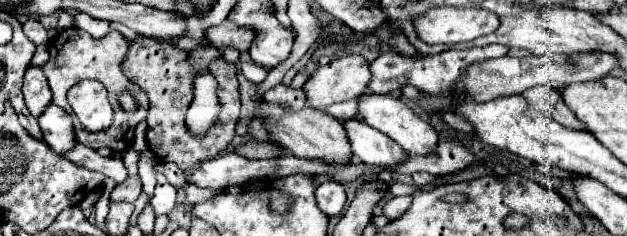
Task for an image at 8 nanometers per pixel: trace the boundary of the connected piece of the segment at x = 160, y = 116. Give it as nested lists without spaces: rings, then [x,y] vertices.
[[[153,40],[147,42],[133,42],[125,60],[123,60],[123,74],[137,84],[149,98],[149,130],[147,130],[147,144],[151,152],[157,156],[159,162],[175,162],[181,170],[193,170],[199,162],[215,158],[219,152],[227,150],[231,140],[235,138],[235,126],[239,122],[241,102],[239,102],[239,82],[235,78],[235,66],[227,64],[223,58],[217,58],[211,64],[211,72],[221,76],[221,88],[227,90],[227,112],[223,112],[223,126],[211,128],[205,138],[193,138],[185,126],[185,112],[191,104],[193,90],[193,68],[187,64],[187,52],[175,46],[159,44]]]

